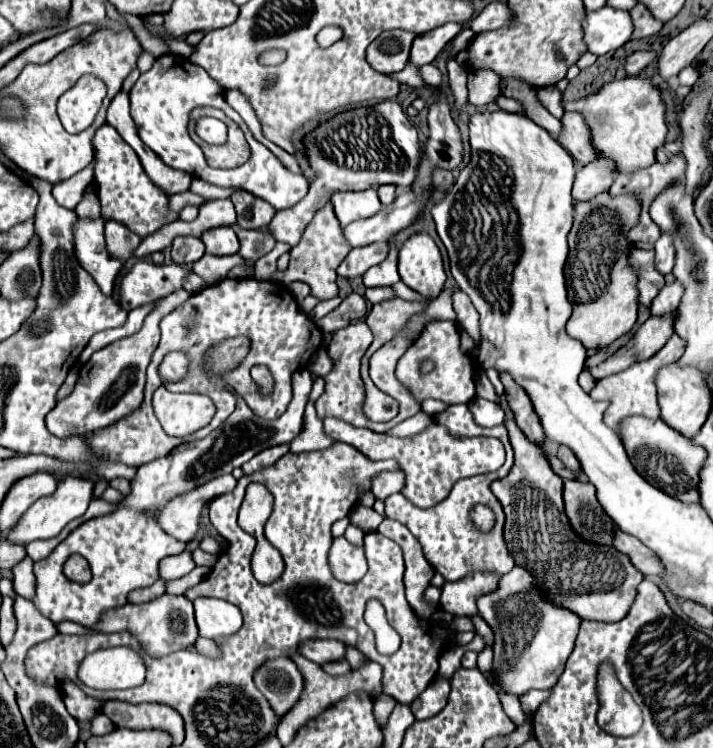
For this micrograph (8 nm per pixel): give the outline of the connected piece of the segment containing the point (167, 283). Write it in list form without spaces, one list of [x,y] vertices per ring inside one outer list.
[[[137,262],[121,280],[121,306],[133,310],[157,298],[165,298],[181,290],[189,274],[191,270],[179,264],[157,266],[153,262]]]

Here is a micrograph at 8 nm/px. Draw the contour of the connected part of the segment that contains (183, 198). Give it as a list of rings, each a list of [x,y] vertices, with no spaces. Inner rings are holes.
[[[179,192],[179,194],[173,194],[171,198],[169,198],[169,208],[171,208],[171,212],[175,212],[175,214],[179,214],[187,204],[195,204],[195,206],[201,206],[205,200],[201,198],[201,196],[197,196],[197,194],[193,194],[193,192]]]

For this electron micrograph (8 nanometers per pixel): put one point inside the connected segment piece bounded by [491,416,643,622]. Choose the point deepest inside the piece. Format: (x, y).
(599, 586)

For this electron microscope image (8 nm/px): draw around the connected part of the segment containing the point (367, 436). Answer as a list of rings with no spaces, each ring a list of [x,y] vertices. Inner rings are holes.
[[[325,418],[325,432],[339,442],[347,442],[361,450],[369,458],[393,458],[401,464],[405,472],[405,488],[401,490],[415,506],[419,508],[433,508],[443,502],[453,484],[459,478],[495,472],[505,462],[505,448],[497,438],[451,438],[441,424],[433,424],[425,432],[409,438],[393,438],[387,434],[375,434],[365,428],[355,428],[337,418]],[[385,450],[385,452],[383,452]]]

